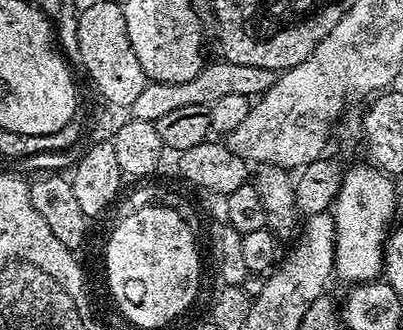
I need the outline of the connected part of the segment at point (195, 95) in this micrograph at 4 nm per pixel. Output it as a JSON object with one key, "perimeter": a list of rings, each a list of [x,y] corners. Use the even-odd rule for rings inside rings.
{"perimeter":[[[226,60],[218,61],[202,65],[199,74],[193,79],[188,79],[187,82],[159,83],[150,81],[146,83],[142,93],[135,98],[135,102],[129,109],[132,119],[157,123],[159,118],[168,115],[169,111],[179,110],[184,106],[210,106],[228,94],[243,94],[255,98],[269,89],[277,77],[276,73],[269,68],[243,66],[242,63],[231,63]]]}

